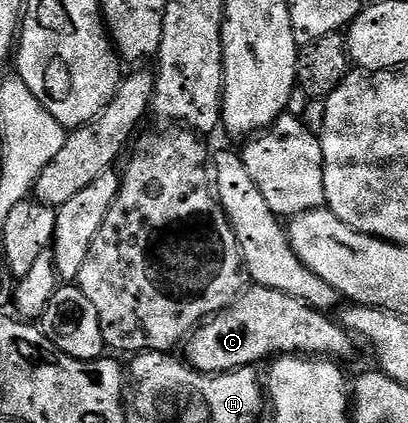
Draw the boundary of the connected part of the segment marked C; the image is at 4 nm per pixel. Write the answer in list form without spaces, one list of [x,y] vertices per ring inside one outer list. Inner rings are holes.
[[[251,285],[216,315],[199,324],[185,339],[185,359],[205,375],[220,375],[238,367],[259,365],[262,359],[284,355],[326,357],[344,361],[351,355],[352,336],[322,310],[268,287]]]

